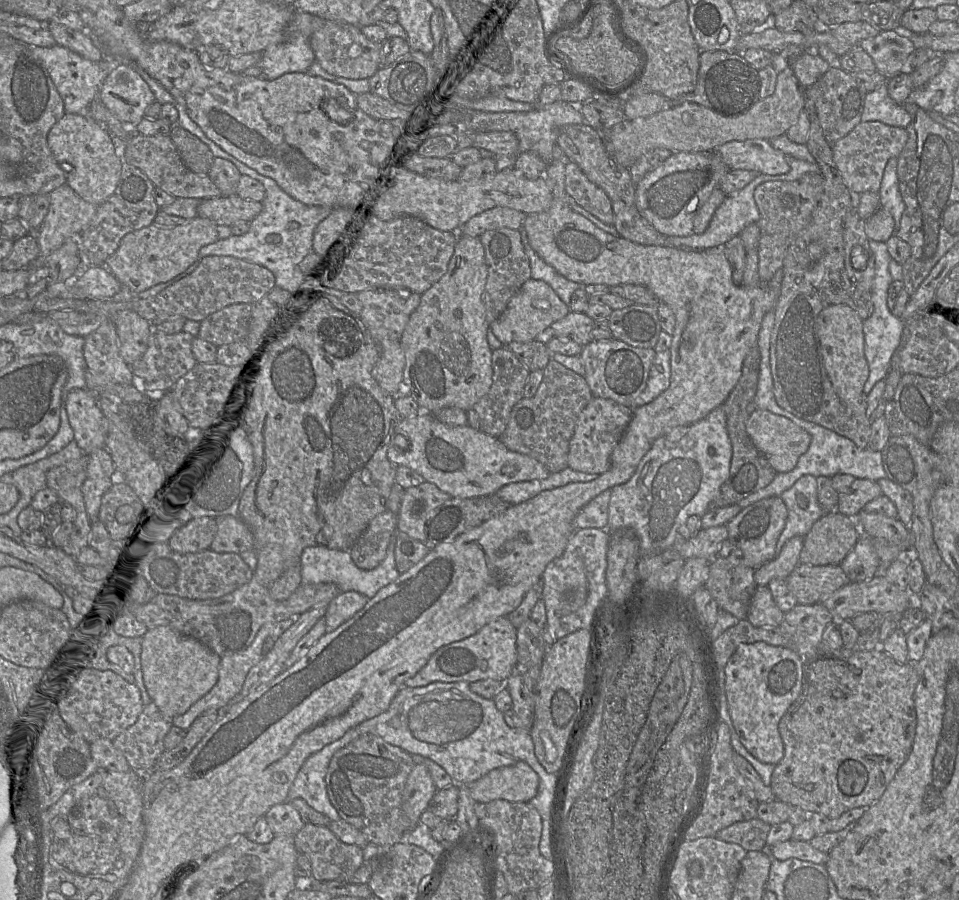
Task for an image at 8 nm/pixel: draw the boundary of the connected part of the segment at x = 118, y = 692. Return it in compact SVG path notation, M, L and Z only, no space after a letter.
M72 671L63 678L56 690L54 708L63 724L90 744L101 738L113 741L135 724L144 705L138 687L115 672Z

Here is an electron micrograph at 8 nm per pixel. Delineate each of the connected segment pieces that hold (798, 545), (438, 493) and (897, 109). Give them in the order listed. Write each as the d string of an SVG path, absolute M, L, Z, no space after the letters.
M792 537L774 559L756 568L754 573L756 587L767 586L773 579L786 579L800 563L799 557L803 543L804 537Z
M427 481L406 489L398 513L398 532L425 542L425 524L429 514L451 498L450 494Z
M886 82L866 94L861 121L879 121L889 126L906 128L912 117L904 105L891 99Z

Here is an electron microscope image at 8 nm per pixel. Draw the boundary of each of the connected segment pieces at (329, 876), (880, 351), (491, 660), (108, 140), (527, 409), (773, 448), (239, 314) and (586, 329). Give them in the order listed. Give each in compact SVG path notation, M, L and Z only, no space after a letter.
M305 824L294 836L295 847L305 854L312 866L312 875L319 881L346 881L363 863L363 849L357 845L342 842L326 826Z
M869 239L869 248L875 258L875 275L871 290L871 299L873 302L872 314L863 322L864 334L864 353L869 366L869 376L864 385L863 393L868 395L874 385L882 379L885 379L891 367L892 357L901 343L901 337L905 322L901 318L894 316L887 306L888 287L893 279L889 272L889 255L886 242L879 242Z
M506 616L498 617L483 626L477 633L439 648L420 671L405 681L404 686L415 688L433 682L471 683L486 679L505 683L516 672L516 639L517 629L510 620Z
M66 113L50 129L48 147L66 171L66 184L83 200L95 206L110 197L125 167L119 144L106 129L86 114Z
M550 359L536 394L522 398L513 408L505 431L498 437L511 451L528 455L543 464L550 473L568 467L569 443L581 411L593 398L585 378Z
M755 410L746 421L746 431L754 446L768 460L776 473L793 470L798 459L808 450L811 443L811 436L808 432L787 418L767 410Z
M237 303L223 307L199 322L197 337L208 341L215 347L230 344L238 340L241 340L244 344L245 330L247 328L250 315L251 304Z
M570 311L564 318L552 323L551 327L556 337L572 340L584 347L593 340L591 331L594 324L595 320L586 313Z

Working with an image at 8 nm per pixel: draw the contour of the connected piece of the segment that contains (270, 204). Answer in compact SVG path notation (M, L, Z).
M130 60L117 61L118 63L123 63L133 68L144 79L144 81L149 85L155 96L155 100L158 103L169 103L175 106L178 112L178 126L198 137L205 145L207 145L214 157L230 161L241 175L249 176L260 182L265 190L265 197L261 202L262 210L253 220L250 221L249 229L245 234L239 236L230 235L225 239L217 239L215 242L203 246L198 252L198 258L196 261L183 272L167 281L162 281L139 293L134 293L134 295L138 298L146 298L158 293L173 282L193 272L198 266L200 260L206 256L232 256L251 263L259 264L270 270L275 277L275 286L299 291L317 291L319 293L333 295L340 300L341 295L334 291L333 287L318 282L313 276L306 276L298 273L297 267L301 259L308 252L312 251L313 235L317 225L330 214L332 209L326 206L310 206L301 203L289 196L273 179L259 174L234 158L232 155L225 152L205 135L201 128L191 120L183 106L177 103L172 95L159 82L150 77L135 62Z

